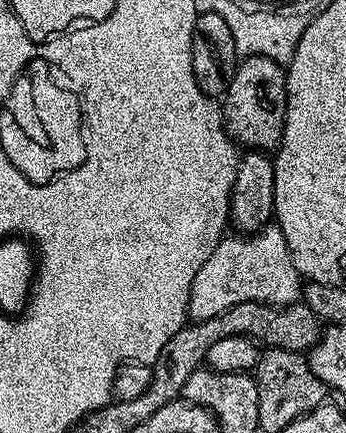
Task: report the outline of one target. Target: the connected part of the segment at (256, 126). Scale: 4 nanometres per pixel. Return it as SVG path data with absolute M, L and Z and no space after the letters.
M249 55L239 60L228 91L222 96L224 127L241 148L272 153L279 148L286 125L288 80L285 68L270 57Z

